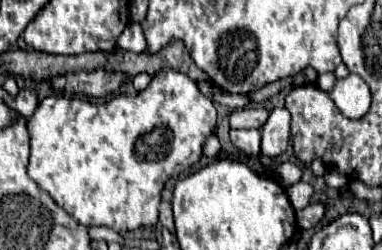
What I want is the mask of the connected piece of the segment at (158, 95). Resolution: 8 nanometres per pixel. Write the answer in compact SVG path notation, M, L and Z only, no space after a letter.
M161 69L147 89L135 95L113 95L103 103L49 95L29 119L31 155L27 173L39 189L49 193L79 223L110 227L118 233L133 231L157 223L163 185L201 159L203 143L213 133L215 123L217 111L213 101L199 91L193 79L173 69Z

